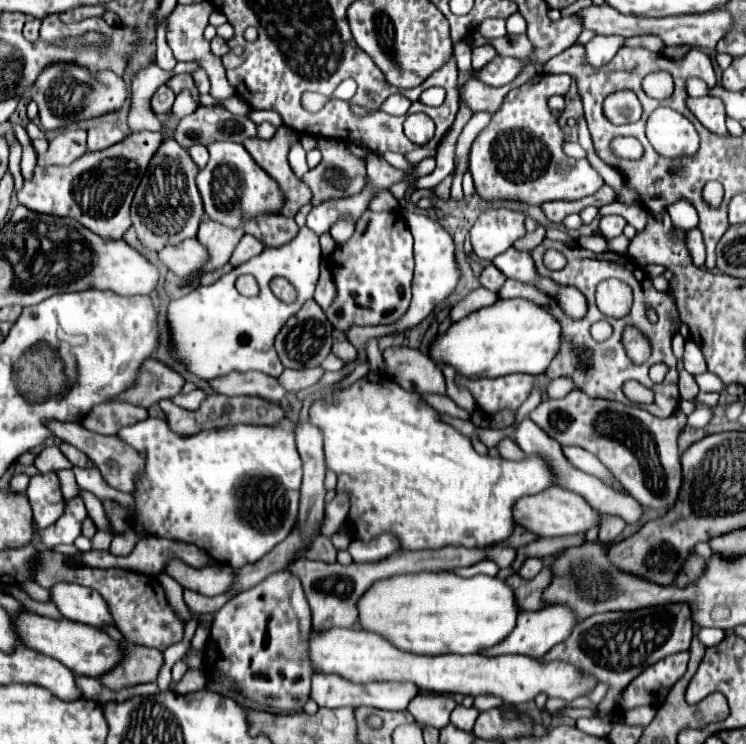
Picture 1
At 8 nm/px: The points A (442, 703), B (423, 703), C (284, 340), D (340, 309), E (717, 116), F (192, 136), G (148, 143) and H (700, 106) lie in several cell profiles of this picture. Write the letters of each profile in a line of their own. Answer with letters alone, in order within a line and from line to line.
A B
C
D
E H
F
G

